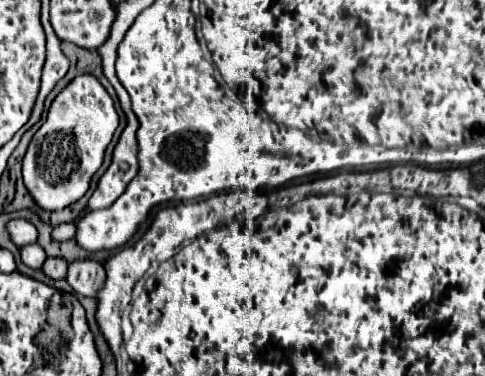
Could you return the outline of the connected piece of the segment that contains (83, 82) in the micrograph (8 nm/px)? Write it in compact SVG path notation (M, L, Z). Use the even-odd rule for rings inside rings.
M92 74L76 76L54 98L46 122L32 136L32 140L28 144L28 150L26 150L26 156L22 160L24 184L30 192L30 196L34 198L34 202L38 206L42 206L44 210L62 210L62 208L70 206L72 202L76 202L78 198L82 198L86 194L88 186L90 186L92 174L102 166L106 146L110 144L112 134L114 134L116 128L118 128L118 114L114 110L114 102L112 102L110 94L106 92L106 88Z

